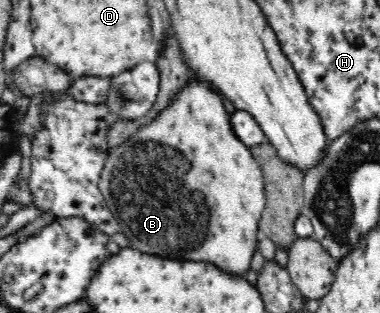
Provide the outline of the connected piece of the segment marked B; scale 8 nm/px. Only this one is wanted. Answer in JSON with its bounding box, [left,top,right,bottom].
[98,71,265,276]

